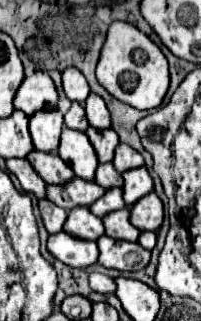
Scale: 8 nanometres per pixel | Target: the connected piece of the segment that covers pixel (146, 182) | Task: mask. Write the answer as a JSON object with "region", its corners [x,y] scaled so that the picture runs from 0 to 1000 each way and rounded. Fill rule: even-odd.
{"region":[[[672,523],[652,536],[612,542],[622,579],[612,579],[612,617],[632,648],[652,648],[701,611],[731,611],[761,598],[761,555],[741,548],[731,523]]]}

